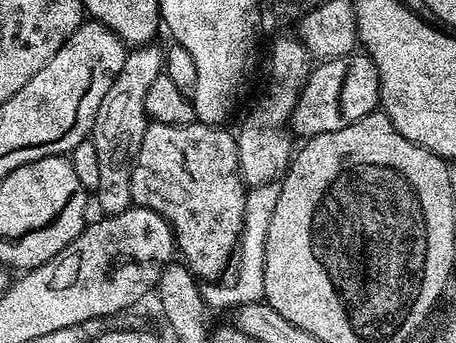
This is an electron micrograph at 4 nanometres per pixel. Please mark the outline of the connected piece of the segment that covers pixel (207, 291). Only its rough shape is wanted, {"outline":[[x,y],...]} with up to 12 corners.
{"outline":[[279,181],[245,195],[234,286],[206,282],[209,309],[258,304],[265,296],[266,231]]}

